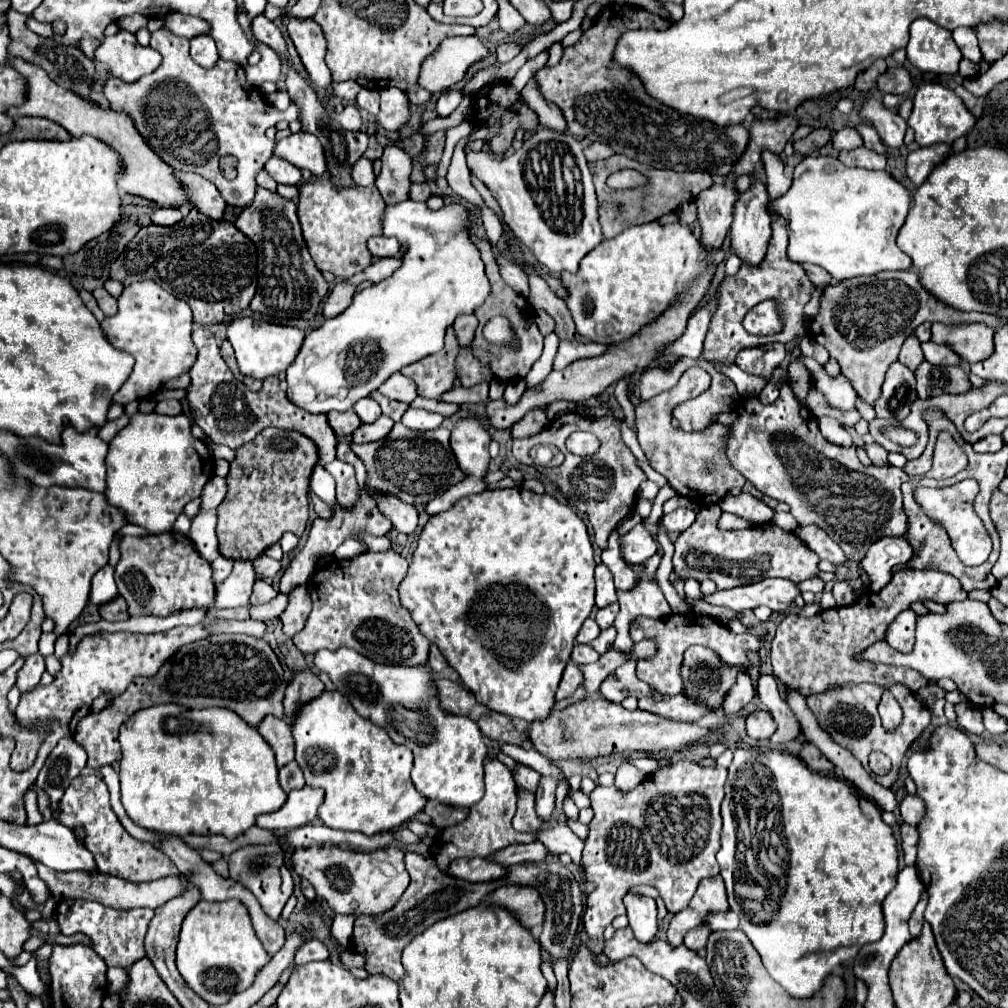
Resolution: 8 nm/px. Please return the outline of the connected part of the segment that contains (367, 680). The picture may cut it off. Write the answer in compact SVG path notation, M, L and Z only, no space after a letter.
M340 648L334 652L318 650L314 658L314 666L320 672L326 672L330 676L336 690L350 700L350 704L362 718L368 718L376 726L384 728L388 736L392 738L392 742L404 744L414 752L412 782L422 796L428 800L442 802L446 806L456 806L456 808L472 808L484 796L482 762L488 750L480 734L480 728L470 718L448 714L436 704L436 690L430 684L432 678L430 678L428 668L400 668L400 666L372 664L372 660L360 656L352 648Z

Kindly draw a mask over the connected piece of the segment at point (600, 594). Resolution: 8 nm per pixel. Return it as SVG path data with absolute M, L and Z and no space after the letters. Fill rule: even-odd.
M606 564L596 566L596 606L604 608L608 604L614 604L618 600L612 572L606 568Z

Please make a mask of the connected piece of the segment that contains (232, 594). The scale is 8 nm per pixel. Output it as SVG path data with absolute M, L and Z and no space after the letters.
M236 560L232 574L222 584L216 586L216 602L212 604L212 608L246 606L252 594L252 584L254 584L252 562Z

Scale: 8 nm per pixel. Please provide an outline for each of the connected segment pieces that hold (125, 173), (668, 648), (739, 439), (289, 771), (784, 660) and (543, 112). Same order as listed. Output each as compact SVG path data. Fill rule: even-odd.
M20 58L12 60L12 66L26 76L28 80L28 100L18 106L18 108L10 108L8 114L12 118L20 118L20 116L42 116L48 120L54 120L56 124L60 124L62 128L66 128L70 132L70 136L78 138L78 136L96 136L98 140L104 140L104 144L108 144L112 150L118 152L120 156L120 174L118 174L118 188L120 192L128 192L128 194L136 194L142 198L148 198L160 206L184 206L190 204L188 196L180 190L178 180L174 178L174 172L168 164L164 164L150 148L148 144L144 144L142 136L136 132L132 120L128 120L128 116L124 116L122 112L112 112L112 110L104 110L96 104L88 104L88 100L80 100L80 96L76 96L74 92L68 92L66 88L58 86L56 82L52 82L48 78L48 74L34 66L28 64Z
M692 612L686 615L671 614L663 620L640 618L640 620L636 620L636 624L632 624L630 636L632 636L632 640L642 640L642 638L654 638L656 640L656 646L658 646L656 656L652 656L648 660L640 660L636 666L636 676L640 680L644 680L646 684L650 684L654 690L668 692L668 694L682 692L680 660L689 646L700 645L712 648L714 652L718 652L718 656L726 664L736 664L736 666L744 666L744 668L750 668L750 662L744 656L744 652L746 650L758 650L758 646L760 646L758 638L754 634L752 636L736 636L716 618Z
M788 386L780 388L780 396L774 404L764 406L758 398L740 400L736 406L738 420L732 424L732 436L728 440L728 460L734 468L738 468L746 480L750 480L760 492L786 502L790 506L790 514L796 518L798 526L816 524L832 536L846 552L850 560L862 560L868 548L884 538L884 536L906 536L908 532L908 518L902 510L902 498L898 496L898 488L910 476L902 468L894 466L864 466L854 448L842 448L830 444L822 438L816 416L800 404Z
M290 762L280 770L280 786L284 792L304 786L304 776L302 776L302 770L298 768L296 762Z
M900 568L898 572L894 572L890 584L884 586L884 592L862 594L848 608L832 608L812 618L798 618L796 614L788 614L780 622L776 636L772 640L772 648L770 648L774 676L784 686L800 690L804 696L818 694L846 682L856 682L856 684L870 682L884 688L896 682L902 682L908 688L912 688L912 692L918 692L920 688L930 684L930 680L926 680L918 670L884 666L884 664L864 664L864 662L856 662L854 654L862 652L876 640L882 640L888 624L902 610L908 610L912 602L934 600L940 604L948 604L948 602L966 600L966 598L968 598L968 592L962 588L960 580L952 574L944 574L938 570ZM842 610L848 610L848 612L842 612Z
M530 80L526 84L526 88L522 90L526 102L538 112L538 118L540 118L540 126L544 128L550 128L550 130L560 130L560 132L566 132L566 120L564 120L564 114L560 112L560 108L556 104L548 104L540 94L538 94L538 88L536 88L536 82Z

